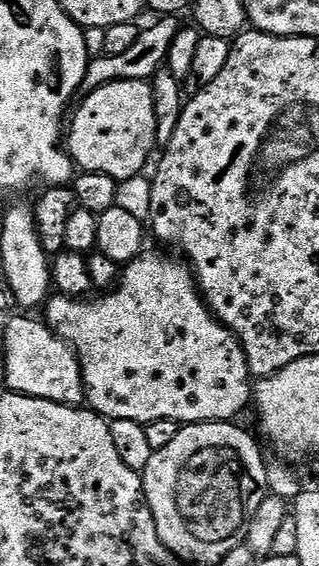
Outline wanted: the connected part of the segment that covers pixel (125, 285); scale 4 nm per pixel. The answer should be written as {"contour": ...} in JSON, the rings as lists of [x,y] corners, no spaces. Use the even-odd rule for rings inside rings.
{"contour":[[[150,250],[143,251],[141,256],[137,256],[136,259],[131,260],[129,264],[121,269],[118,283],[105,294],[98,294],[95,300],[54,294],[47,299],[44,305],[44,311],[46,311],[46,316],[44,315],[45,323],[49,324],[56,335],[66,344],[69,344],[78,356],[78,361],[82,367],[82,377],[86,383],[86,400],[89,407],[97,412],[99,416],[105,416],[107,421],[131,420],[137,424],[148,425],[157,420],[174,420],[179,426],[207,422],[230,422],[238,418],[234,416],[240,415],[246,407],[251,407],[252,373],[242,344],[234,335],[234,332],[224,327],[206,305],[189,263],[177,255],[175,256],[165,256],[162,252],[150,252]]]}

